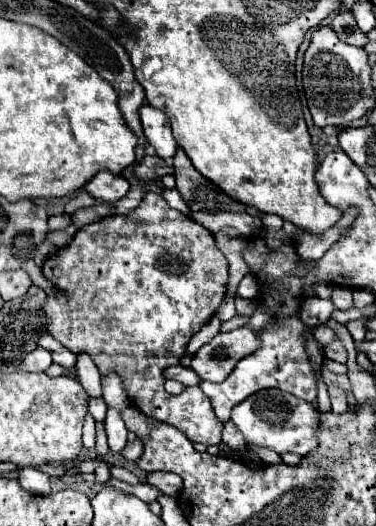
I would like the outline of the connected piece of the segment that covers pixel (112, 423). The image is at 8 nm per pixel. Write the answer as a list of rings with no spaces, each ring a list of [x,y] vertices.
[[[108,409],[104,429],[106,429],[106,435],[108,435],[110,451],[114,451],[114,453],[122,451],[126,447],[126,433],[128,433],[126,423],[122,419],[122,413],[118,413],[116,409]]]

